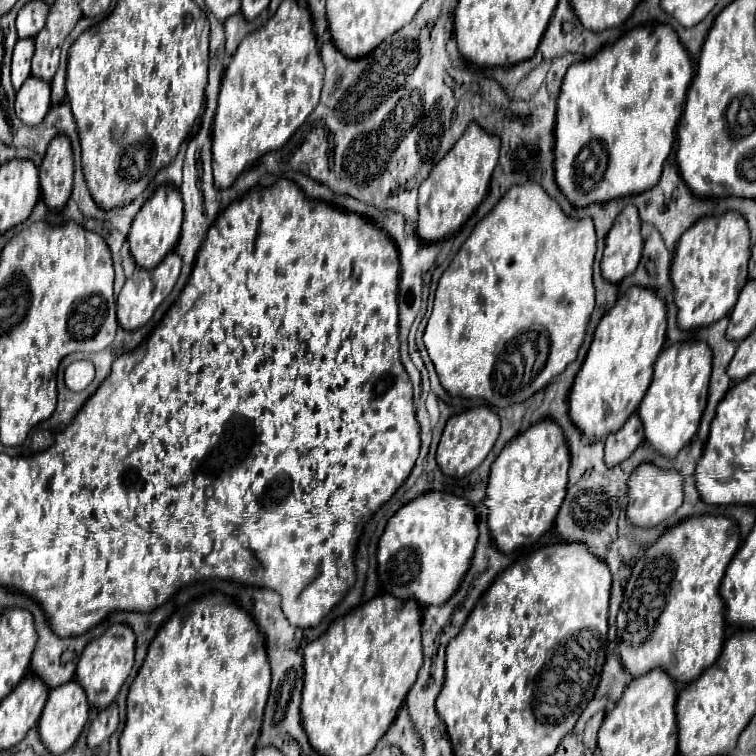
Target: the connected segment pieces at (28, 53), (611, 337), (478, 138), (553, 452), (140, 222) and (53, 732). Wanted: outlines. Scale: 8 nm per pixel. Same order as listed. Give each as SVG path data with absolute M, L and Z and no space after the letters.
M35 38L17 40L13 52L13 66L11 66L11 80L13 88L19 90L27 76L31 76L31 58L35 52Z
M633 286L617 304L601 318L595 328L589 354L575 376L575 384L569 394L569 416L575 426L591 436L603 438L637 410L653 380L653 364L665 344L667 330L667 306L655 290Z
M471 122L459 142L447 152L447 156L437 162L429 178L419 186L419 218L417 236L425 242L437 242L445 236L457 232L469 216L477 210L489 190L493 168L499 158L499 138L489 134Z
M539 420L507 442L491 466L485 506L489 510L489 530L501 552L533 544L545 534L561 508L567 488L569 450L563 430L553 420Z
M159 186L155 194L143 204L139 214L135 216L133 224L127 236L128 245L131 246L131 254L135 262L141 268L151 268L157 266L171 250L175 250L179 232L181 232L181 222L183 222L183 200L181 194L173 186Z
M75 680L49 692L37 728L51 754L63 754L63 750L69 750L75 744L87 722L87 716L87 694Z

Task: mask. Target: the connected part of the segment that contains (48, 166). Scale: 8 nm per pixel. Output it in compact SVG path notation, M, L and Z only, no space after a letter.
M59 134L49 142L39 166L39 182L47 208L61 210L73 188L73 150L67 136Z

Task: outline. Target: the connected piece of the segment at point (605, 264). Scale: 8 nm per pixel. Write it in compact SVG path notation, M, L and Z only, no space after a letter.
M633 204L625 206L623 212L615 218L605 240L605 252L601 260L601 272L605 280L619 284L637 268L643 250L639 228L641 220L637 208Z

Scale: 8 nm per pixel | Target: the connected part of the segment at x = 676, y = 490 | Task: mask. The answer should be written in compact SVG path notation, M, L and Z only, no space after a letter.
M643 462L631 472L627 486L627 520L641 528L657 526L683 504L683 476L677 470L663 470L655 464Z

